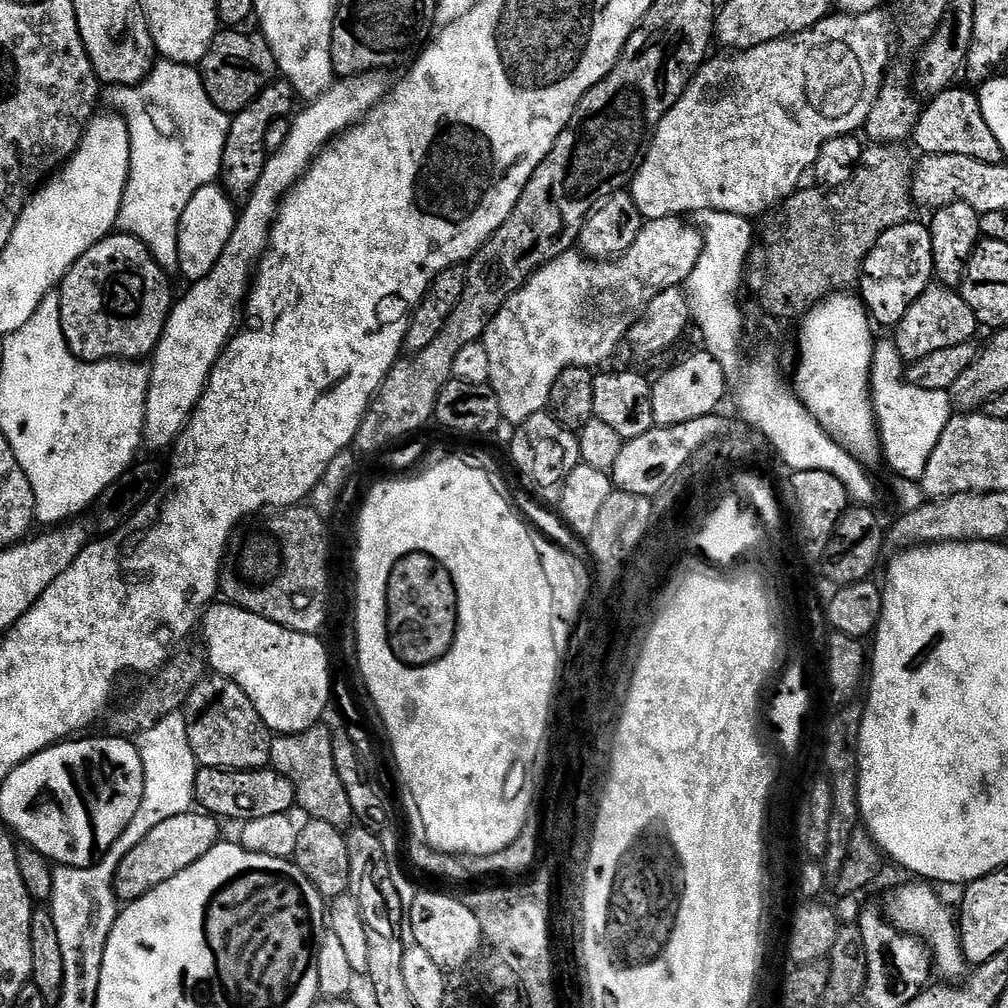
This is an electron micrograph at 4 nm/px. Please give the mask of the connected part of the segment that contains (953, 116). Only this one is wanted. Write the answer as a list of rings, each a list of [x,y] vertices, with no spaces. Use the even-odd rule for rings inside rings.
[[[951,86],[927,101],[914,133],[914,141],[921,148],[919,151],[929,156],[965,156],[987,164],[1001,163],[1005,157],[982,118],[977,93],[958,87]]]

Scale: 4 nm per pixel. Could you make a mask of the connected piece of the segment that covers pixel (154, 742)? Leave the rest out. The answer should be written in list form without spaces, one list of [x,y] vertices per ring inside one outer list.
[[[168,720],[157,721],[149,725],[149,729],[136,740],[137,752],[143,762],[140,770],[144,775],[144,796],[141,795],[132,820],[124,828],[124,832],[136,832],[136,840],[132,840],[132,848],[142,842],[146,834],[166,818],[195,812],[198,808],[194,782],[200,768],[189,746],[187,729],[180,728],[177,734],[173,734],[174,730],[170,723],[171,721]]]

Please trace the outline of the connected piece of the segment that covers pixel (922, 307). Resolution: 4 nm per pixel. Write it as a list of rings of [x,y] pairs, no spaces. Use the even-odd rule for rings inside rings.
[[[948,286],[925,287],[924,293],[916,298],[901,318],[896,332],[896,344],[905,356],[905,361],[921,360],[926,354],[934,354],[934,350],[946,350],[946,346],[958,346],[969,343],[973,339],[978,321],[974,310],[966,306],[959,291]]]

